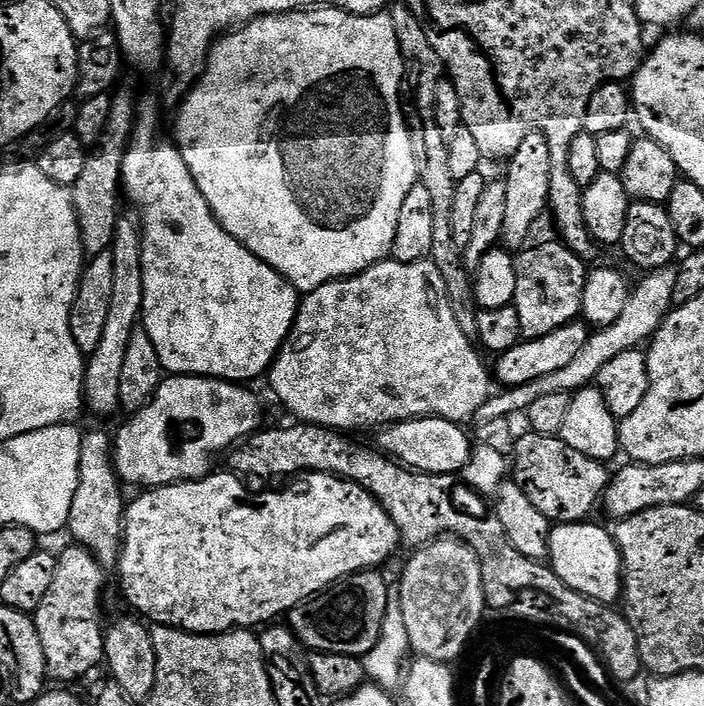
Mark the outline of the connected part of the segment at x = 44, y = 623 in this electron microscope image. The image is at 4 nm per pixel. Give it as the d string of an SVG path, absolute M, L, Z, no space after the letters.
M73 543L64 553L56 556L54 583L46 590L46 598L36 608L34 619L38 638L42 638L42 654L46 654L46 666L49 677L56 680L80 680L87 672L92 672L102 664L102 649L106 623L100 617L100 599L104 596L104 576L106 569L100 565L98 558L88 548Z

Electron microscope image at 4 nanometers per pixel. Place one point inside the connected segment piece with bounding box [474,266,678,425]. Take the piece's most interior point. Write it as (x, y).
(651, 301)

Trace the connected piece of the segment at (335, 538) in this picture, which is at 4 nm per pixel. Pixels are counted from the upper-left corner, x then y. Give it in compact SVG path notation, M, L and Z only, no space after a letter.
M227 470L213 471L211 474L203 476L200 480L182 480L178 484L163 484L160 488L149 488L139 493L140 497L136 501L127 505L124 513L124 543L120 546L120 562L118 565L118 573L120 572L120 584L124 587L124 596L137 608L135 611L139 613L145 621L151 622L156 626L165 628L181 628L184 632L198 632L201 634L215 634L218 632L230 632L233 630L252 630L255 624L259 626L267 625L269 622L275 621L277 618L283 617L292 611L297 604L301 604L304 600L309 600L311 596L317 596L319 592L323 592L325 588L332 587L340 580L344 580L347 576L353 576L355 572L367 572L369 570L379 569L380 564L384 564L396 552L396 547L401 547L402 541L400 532L394 526L394 522L390 518L390 514L386 514L386 510L373 498L372 493L366 491L362 486L358 486L352 480L343 480L340 476L332 476L329 472L305 472L293 479L289 488L284 488L281 492L251 492L244 484L245 481L239 475L233 474Z

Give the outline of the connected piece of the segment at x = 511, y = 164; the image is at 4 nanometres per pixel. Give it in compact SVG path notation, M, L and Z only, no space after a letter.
M543 132L526 134L522 146L507 161L508 174L504 176L506 183L506 222L502 244L508 250L520 250L529 243L528 235L532 227L540 220L543 212L549 211L548 195L550 194L550 178L552 177L552 159L550 158L550 142Z

